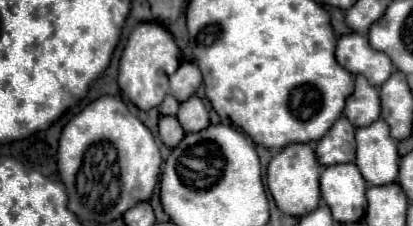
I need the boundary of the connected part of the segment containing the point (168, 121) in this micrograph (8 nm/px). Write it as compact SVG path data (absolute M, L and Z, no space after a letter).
M160 116L158 134L160 134L160 140L162 140L168 148L174 148L174 146L178 146L178 140L182 140L184 130L182 130L182 126L178 124L176 116Z

